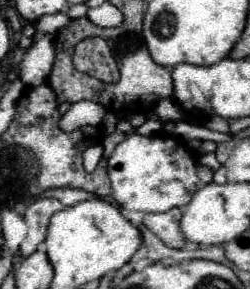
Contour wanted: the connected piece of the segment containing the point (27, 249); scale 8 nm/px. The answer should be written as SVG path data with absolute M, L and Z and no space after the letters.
M41 198L25 210L23 218L25 218L29 232L27 232L27 238L21 242L21 248L19 248L19 254L23 258L33 254L37 250L37 244L41 244L45 240L49 218L59 210L63 210L63 204L55 198Z

